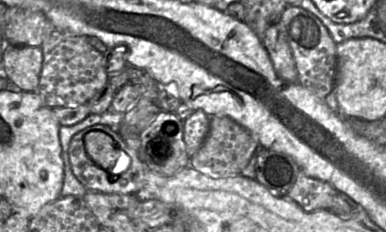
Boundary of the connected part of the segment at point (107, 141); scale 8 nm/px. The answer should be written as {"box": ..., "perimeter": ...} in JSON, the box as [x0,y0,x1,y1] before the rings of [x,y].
{"box":[85,132,130,173],"perimeter":[[[90,132],[89,134],[86,135],[85,137],[85,148],[86,152],[91,158],[91,160],[100,168],[106,170],[108,173],[113,172],[113,168],[115,166],[115,171],[117,173],[122,173],[125,171],[130,163],[130,158],[122,152],[117,143],[113,141],[113,139],[107,135],[104,132]]]}

